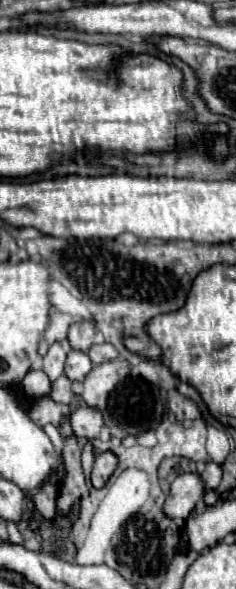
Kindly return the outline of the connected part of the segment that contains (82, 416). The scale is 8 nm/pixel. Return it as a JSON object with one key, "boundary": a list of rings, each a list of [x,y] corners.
{"boundary":[[[80,405],[70,417],[70,425],[72,425],[72,431],[74,431],[76,437],[92,439],[100,433],[104,419],[102,419],[102,413],[96,407]]]}

